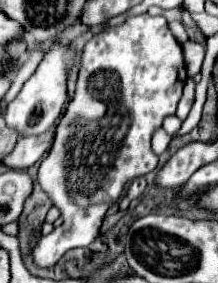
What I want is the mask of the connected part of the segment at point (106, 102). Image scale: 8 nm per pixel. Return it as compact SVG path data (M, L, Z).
M131 16L121 26L95 34L85 44L81 52L75 94L57 124L57 134L47 158L43 158L39 166L37 180L51 198L53 206L59 208L63 224L49 236L43 236L35 246L33 258L37 266L53 266L69 248L89 246L99 236L99 228L107 210L123 198L127 184L157 168L157 156L151 150L151 138L153 132L161 128L163 120L175 114L183 94L185 76L187 72L181 44L171 34L163 16Z

